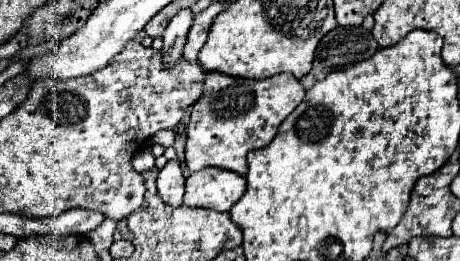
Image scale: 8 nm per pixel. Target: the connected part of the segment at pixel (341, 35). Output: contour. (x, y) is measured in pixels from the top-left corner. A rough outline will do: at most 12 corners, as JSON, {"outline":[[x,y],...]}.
{"outline":[[337,27],[321,39],[305,89],[377,51],[371,31]]}

